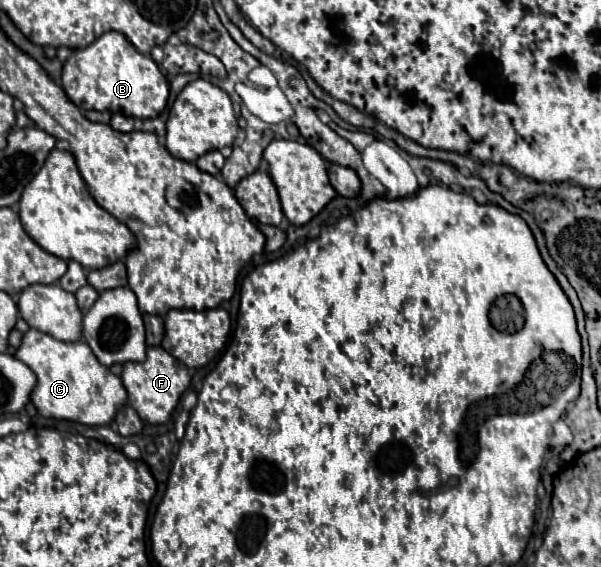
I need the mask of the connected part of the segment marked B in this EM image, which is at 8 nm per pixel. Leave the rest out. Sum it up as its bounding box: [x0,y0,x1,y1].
[62,31,170,119]

